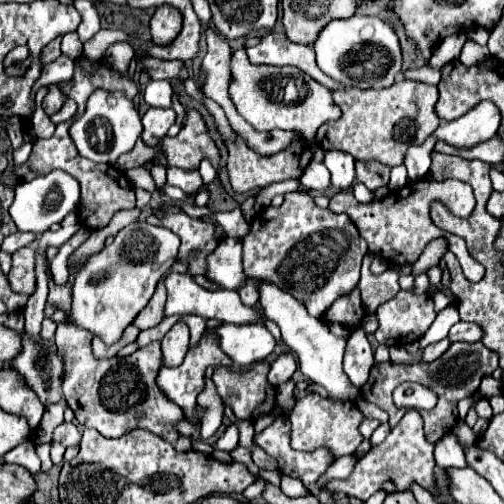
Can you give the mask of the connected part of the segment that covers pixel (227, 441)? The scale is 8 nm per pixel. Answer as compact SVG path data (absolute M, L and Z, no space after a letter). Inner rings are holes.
M228 426L226 432L224 432L224 436L218 440L216 448L218 448L218 450L226 450L226 452L230 452L230 450L234 450L234 448L238 446L238 438L240 438L238 426Z

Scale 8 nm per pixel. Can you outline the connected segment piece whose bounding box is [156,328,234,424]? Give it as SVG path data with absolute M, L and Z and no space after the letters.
M208 328L202 334L200 342L188 350L188 354L184 358L184 364L180 364L176 368L166 368L166 366L160 368L160 372L156 376L156 384L158 384L158 388L162 390L162 394L168 400L172 400L176 406L182 408L186 420L190 420L192 424L198 424L200 418L196 414L196 408L198 408L196 398L204 390L204 374L206 374L206 368L208 366L228 366L230 368L232 364L234 362L230 358L226 358L226 354L222 352L222 348L218 348L218 336L214 336L214 328Z

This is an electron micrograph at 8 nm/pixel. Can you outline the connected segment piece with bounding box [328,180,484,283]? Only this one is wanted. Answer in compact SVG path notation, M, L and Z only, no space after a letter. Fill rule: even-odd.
M416 180L410 182L406 188L390 192L384 200L376 200L370 204L362 204L354 198L352 190L346 192L338 192L330 198L330 206L328 210L334 214L348 214L352 224L358 228L360 236L368 242L368 250L374 254L382 254L386 260L390 260L392 264L414 264L420 254L424 252L424 248L436 240L436 238L446 238L448 248L454 248L454 254L460 262L463 274L470 282L478 282L484 276L484 266L474 260L470 256L470 252L466 250L466 242L450 232L440 230L432 218L430 218L430 202L432 200L440 200L444 202L450 212L454 212L460 218L470 216L470 212L474 210L474 194L472 188L460 180L444 180L444 182L428 182L428 180Z

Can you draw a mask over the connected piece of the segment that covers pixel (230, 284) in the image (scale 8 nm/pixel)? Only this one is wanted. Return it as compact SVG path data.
M224 238L214 254L208 256L206 276L228 290L238 290L246 284L246 274L242 270L242 242L234 238Z

